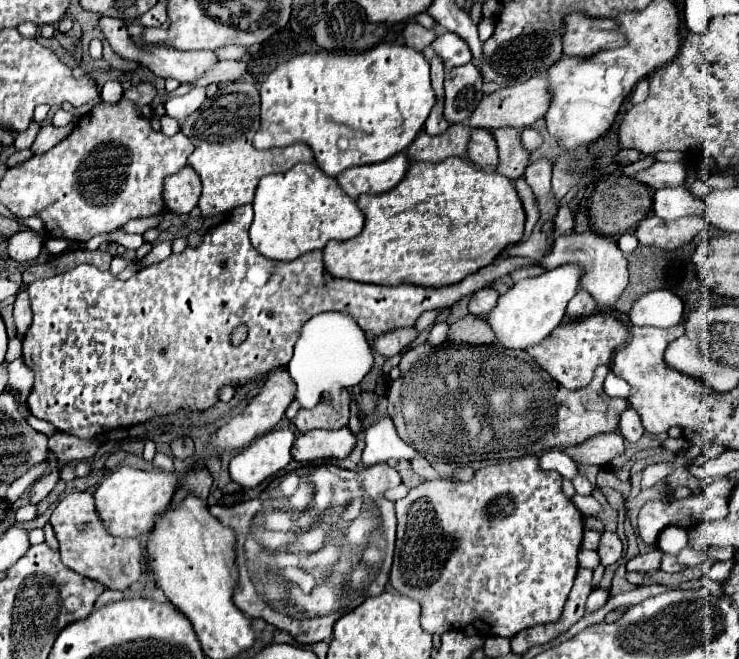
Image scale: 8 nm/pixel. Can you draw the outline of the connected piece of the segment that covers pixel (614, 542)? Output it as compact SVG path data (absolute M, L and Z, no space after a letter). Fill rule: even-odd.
M605 531L601 535L601 543L599 543L599 549L597 549L599 557L601 557L601 565L613 565L619 557L621 557L621 541L615 533L611 531Z

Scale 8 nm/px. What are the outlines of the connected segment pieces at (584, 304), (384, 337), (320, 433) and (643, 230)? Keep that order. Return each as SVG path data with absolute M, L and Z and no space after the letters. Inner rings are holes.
M579 291L567 305L567 317L569 319L581 319L595 313L595 303L593 299L587 295L587 291Z
M413 327L385 331L379 335L373 335L373 349L385 357L391 357L391 355L397 355L401 349L405 349L415 337L417 337L417 331Z
M311 429L299 435L293 443L293 459L313 463L321 459L345 459L355 447L355 435L343 429Z
M649 215L643 219L643 223L637 225L635 237L641 245L655 245L661 249L677 249L683 243L689 243L695 239L697 233L705 229L705 219L699 215L679 217L673 221L661 219L657 215Z

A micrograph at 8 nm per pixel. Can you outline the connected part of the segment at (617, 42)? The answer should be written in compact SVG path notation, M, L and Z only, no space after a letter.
M569 15L565 19L563 51L567 57L591 57L605 49L627 45L627 37L615 19L585 19L585 15Z

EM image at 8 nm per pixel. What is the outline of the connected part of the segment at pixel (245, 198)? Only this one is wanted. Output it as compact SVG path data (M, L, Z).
M247 81L221 85L215 97L207 97L203 105L183 121L181 131L195 143L195 151L189 157L189 165L201 177L203 191L197 207L203 217L229 213L235 207L253 203L259 179L267 173L285 173L297 163L313 163L313 153L305 143L267 151L253 149L251 141L257 131L257 121L259 91L253 83Z

